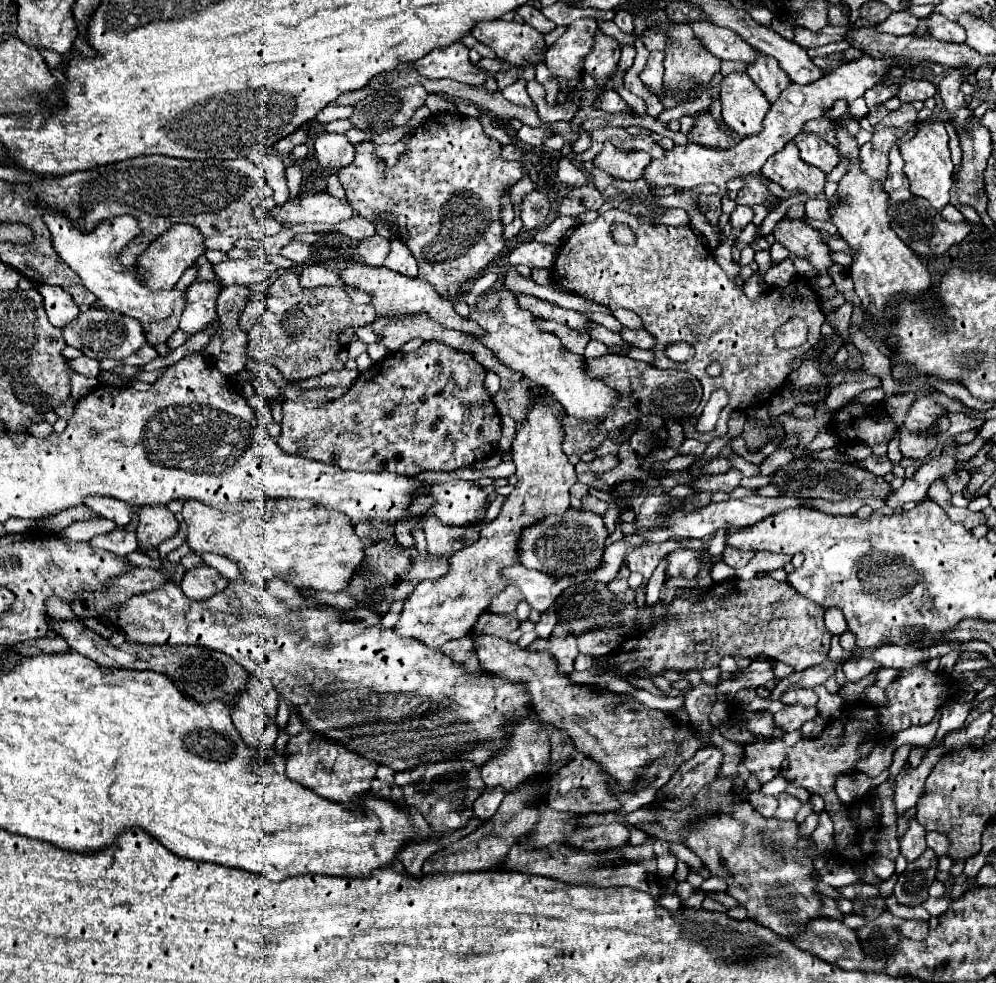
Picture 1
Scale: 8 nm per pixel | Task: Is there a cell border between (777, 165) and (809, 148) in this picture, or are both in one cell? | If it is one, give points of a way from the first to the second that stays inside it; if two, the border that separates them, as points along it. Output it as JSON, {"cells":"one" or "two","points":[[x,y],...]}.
{"cells":"two","points":[[794,141],[799,148],[802,160],[819,168],[826,175]]}

